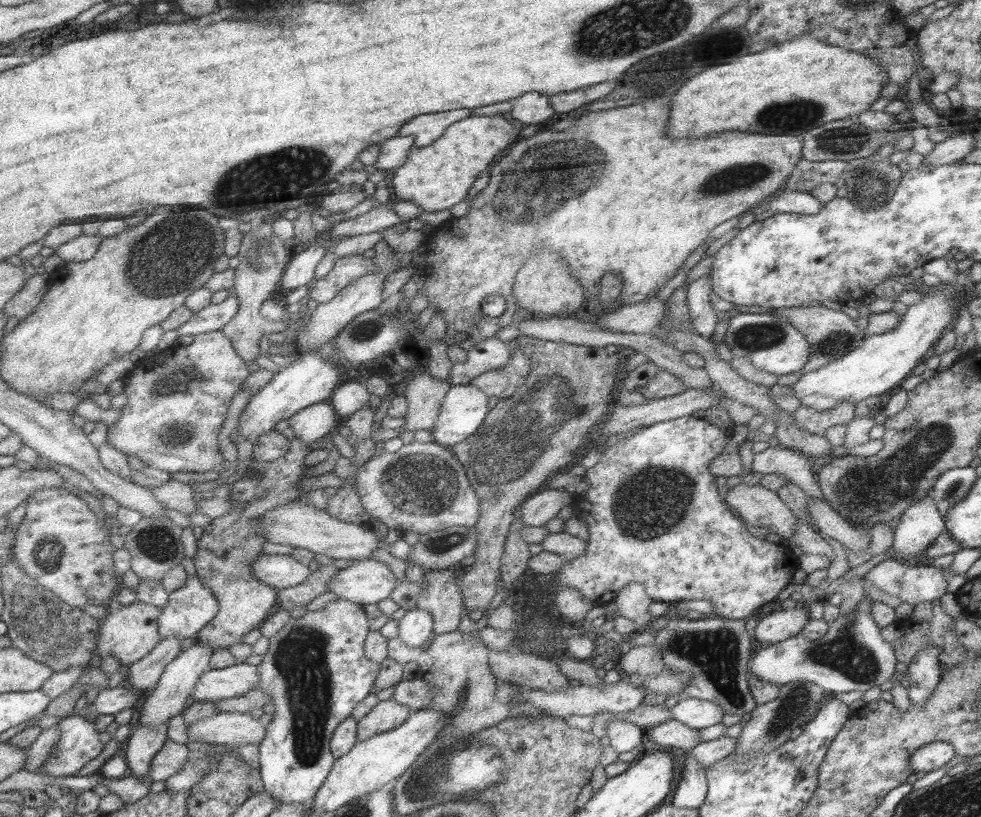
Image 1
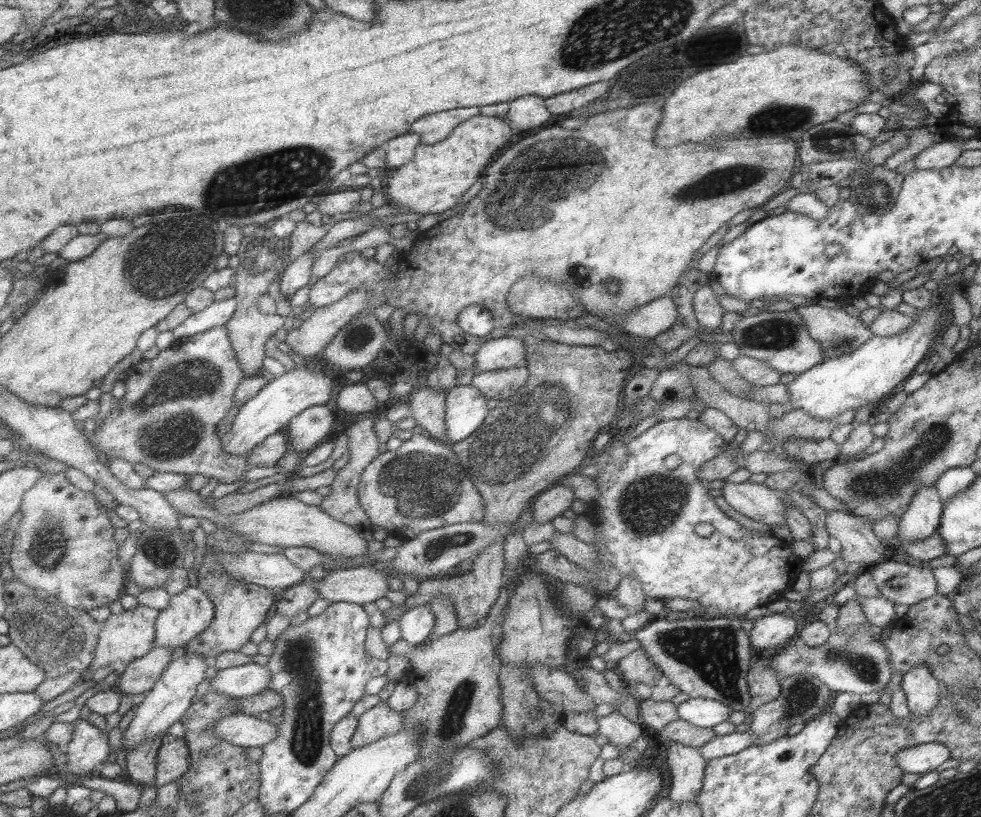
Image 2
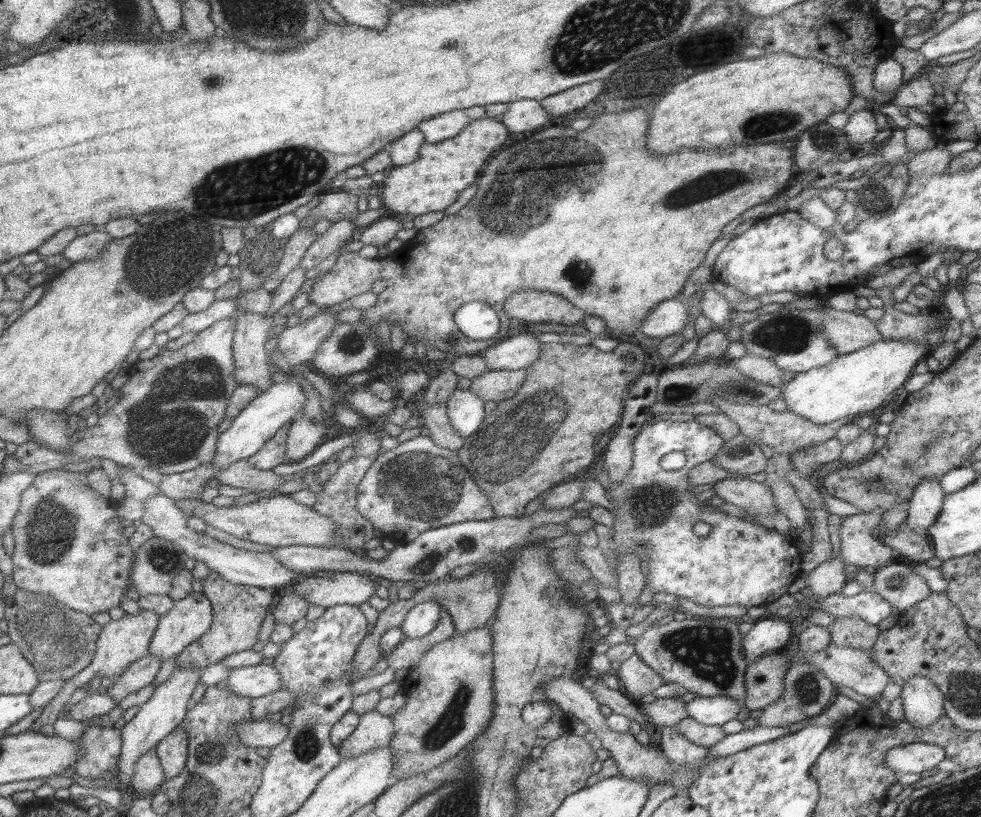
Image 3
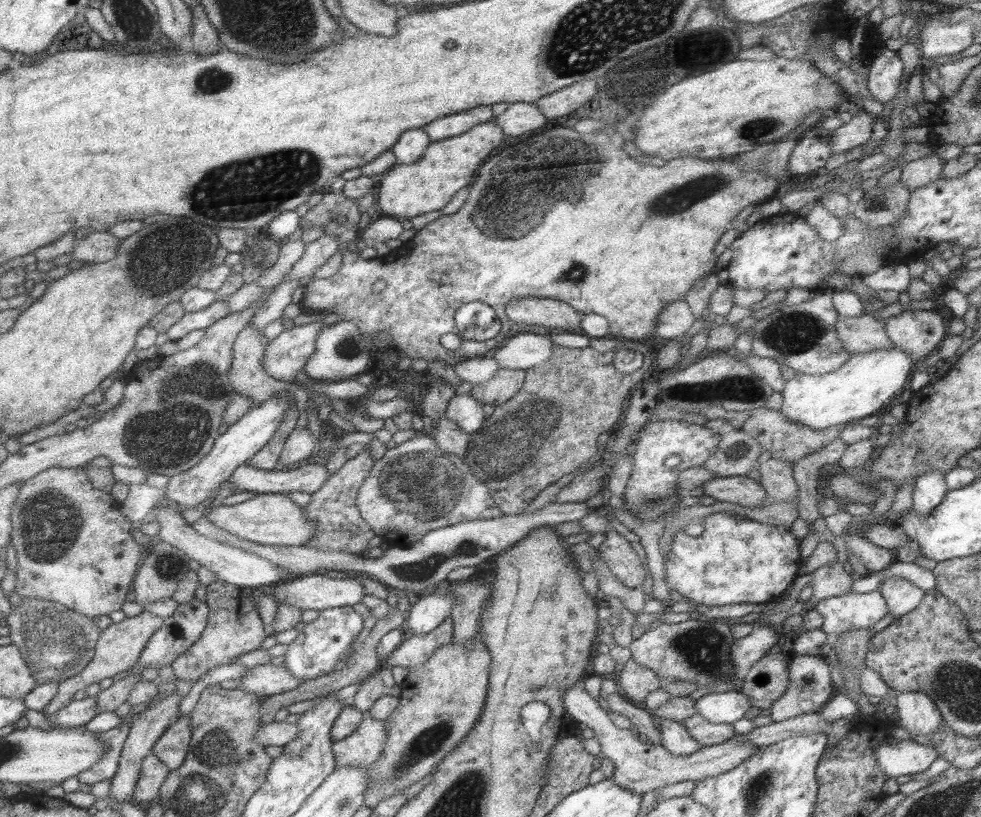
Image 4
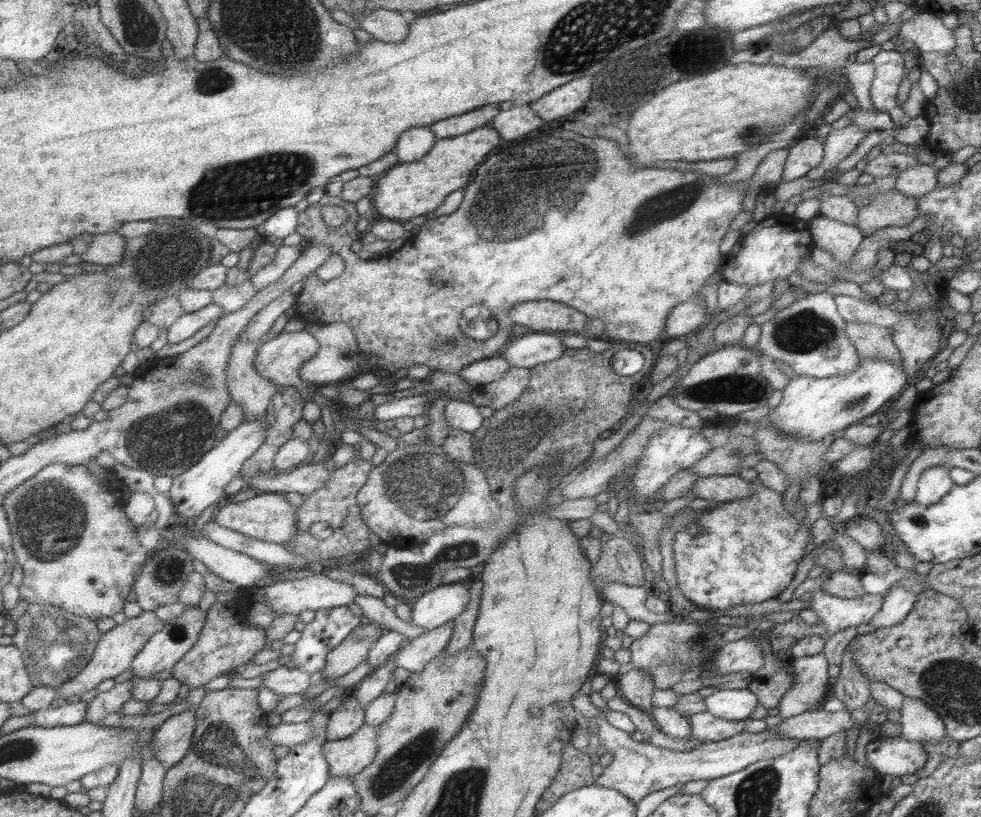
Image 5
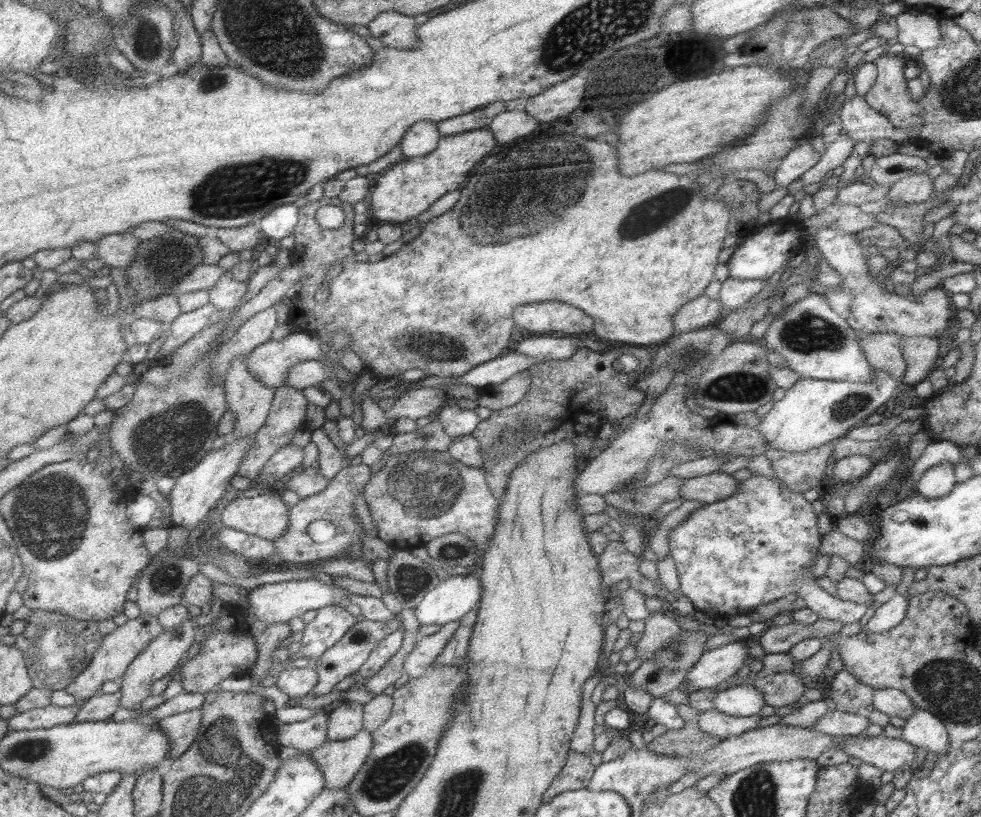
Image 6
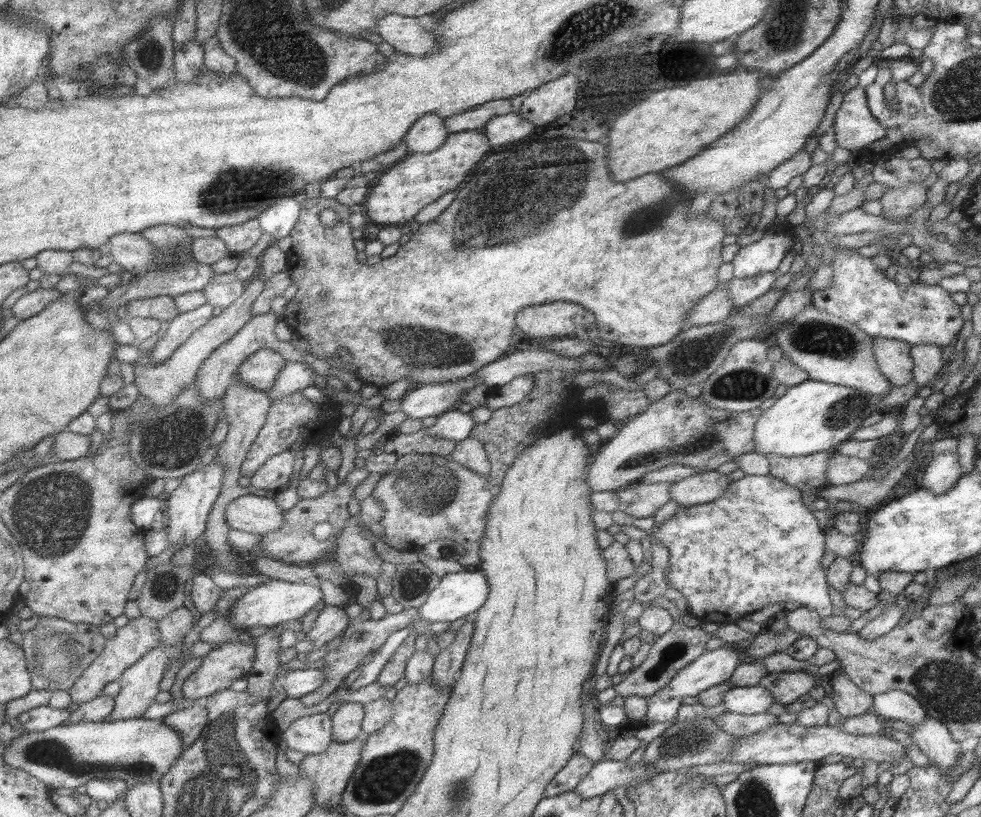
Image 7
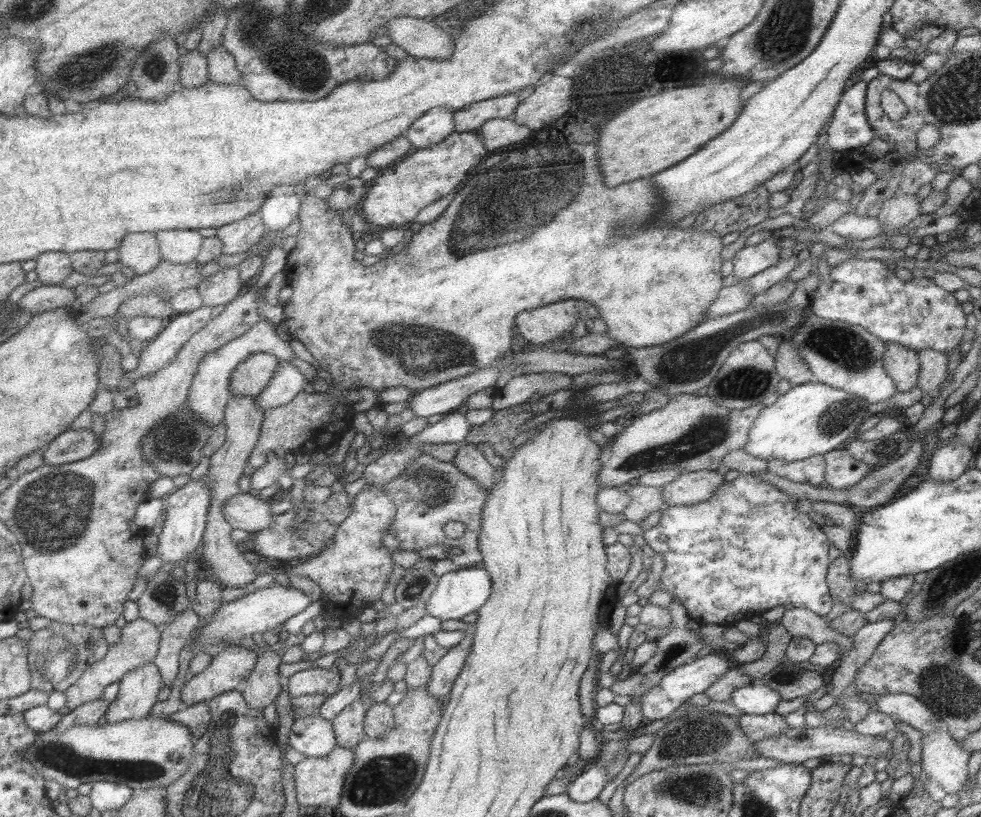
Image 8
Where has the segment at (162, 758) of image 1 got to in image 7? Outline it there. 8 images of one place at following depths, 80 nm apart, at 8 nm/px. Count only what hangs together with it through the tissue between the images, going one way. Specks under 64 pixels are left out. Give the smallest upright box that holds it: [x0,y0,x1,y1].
[162,697,206,749]

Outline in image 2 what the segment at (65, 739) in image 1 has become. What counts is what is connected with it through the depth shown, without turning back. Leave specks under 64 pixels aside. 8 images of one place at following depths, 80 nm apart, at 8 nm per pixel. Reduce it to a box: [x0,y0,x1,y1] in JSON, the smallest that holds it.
[65,719,109,777]

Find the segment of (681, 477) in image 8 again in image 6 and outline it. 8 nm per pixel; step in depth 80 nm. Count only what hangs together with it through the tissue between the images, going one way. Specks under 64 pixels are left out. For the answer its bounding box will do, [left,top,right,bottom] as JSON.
[679,472,739,506]

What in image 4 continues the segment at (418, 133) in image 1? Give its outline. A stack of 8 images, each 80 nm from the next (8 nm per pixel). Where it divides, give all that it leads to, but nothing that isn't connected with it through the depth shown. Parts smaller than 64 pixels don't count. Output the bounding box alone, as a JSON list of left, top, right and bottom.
[422,105,492,141]

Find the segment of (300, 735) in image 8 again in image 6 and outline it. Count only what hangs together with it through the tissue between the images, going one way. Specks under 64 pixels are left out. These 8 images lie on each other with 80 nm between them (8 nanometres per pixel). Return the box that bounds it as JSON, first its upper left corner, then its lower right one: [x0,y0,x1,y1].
[273,709,329,752]

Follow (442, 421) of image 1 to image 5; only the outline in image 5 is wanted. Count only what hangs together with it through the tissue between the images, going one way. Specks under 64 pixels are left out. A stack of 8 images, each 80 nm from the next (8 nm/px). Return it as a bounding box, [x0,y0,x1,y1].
[443,397,482,433]

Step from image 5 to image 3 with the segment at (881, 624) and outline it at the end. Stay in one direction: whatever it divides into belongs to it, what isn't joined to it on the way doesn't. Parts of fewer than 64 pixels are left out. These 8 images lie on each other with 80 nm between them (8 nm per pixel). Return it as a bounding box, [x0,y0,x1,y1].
[871,562,931,612]

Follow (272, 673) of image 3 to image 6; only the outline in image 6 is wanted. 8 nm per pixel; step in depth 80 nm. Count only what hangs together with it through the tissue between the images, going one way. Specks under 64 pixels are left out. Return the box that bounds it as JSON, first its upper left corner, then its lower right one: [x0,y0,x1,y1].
[274,666,317,699]

